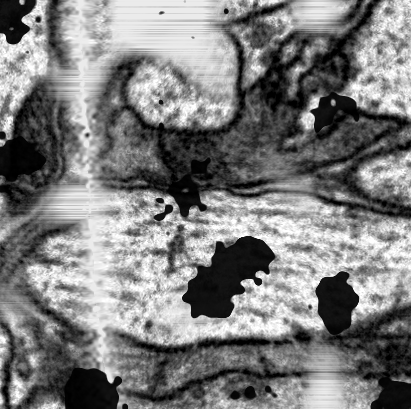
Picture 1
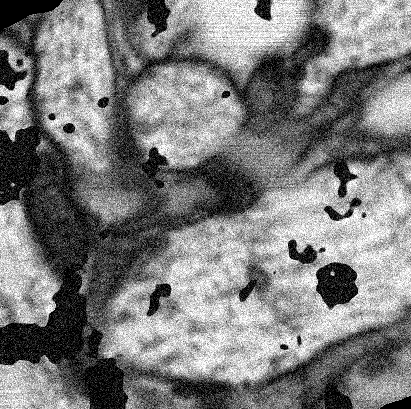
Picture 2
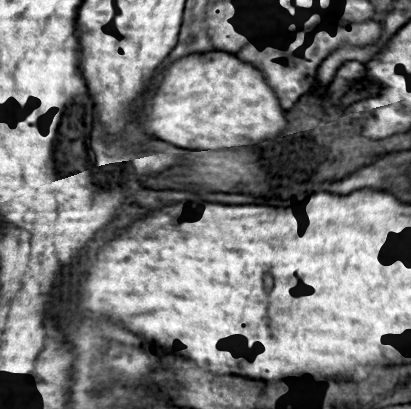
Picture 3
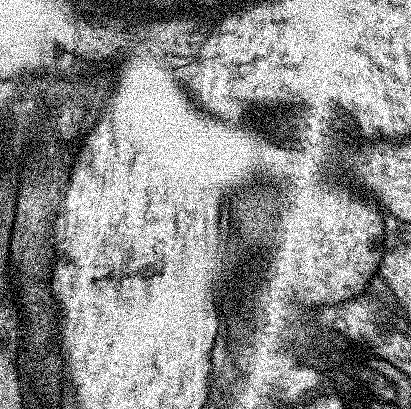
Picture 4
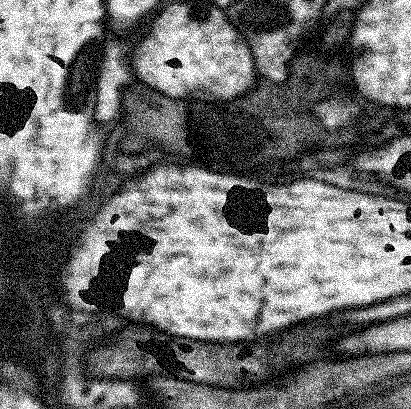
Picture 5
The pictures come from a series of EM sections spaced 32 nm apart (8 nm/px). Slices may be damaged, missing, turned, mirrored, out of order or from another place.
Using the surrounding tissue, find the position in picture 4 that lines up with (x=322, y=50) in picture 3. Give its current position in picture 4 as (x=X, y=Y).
(x=402, y=365)

